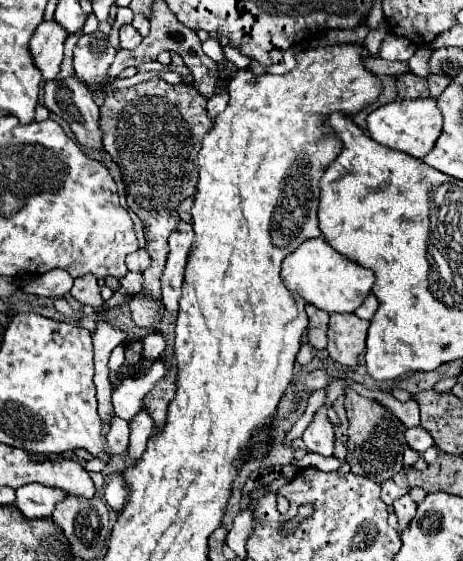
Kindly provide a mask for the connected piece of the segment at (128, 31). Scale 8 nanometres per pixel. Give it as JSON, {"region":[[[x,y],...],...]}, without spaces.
{"region":[[[127,24],[127,26],[123,26],[123,28],[119,30],[119,46],[125,48],[125,50],[137,48],[141,40],[143,40],[143,38],[139,36],[139,32],[137,32],[131,24]]]}

